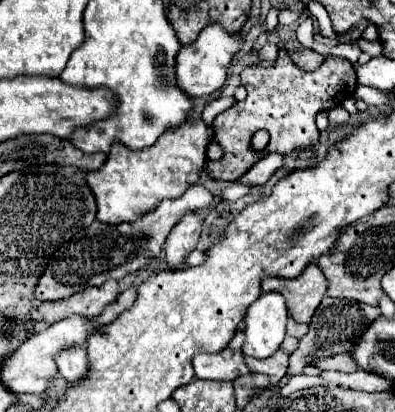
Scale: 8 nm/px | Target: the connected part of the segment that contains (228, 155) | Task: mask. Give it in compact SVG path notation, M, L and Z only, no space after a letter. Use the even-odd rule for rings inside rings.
M279 50L273 66L247 66L241 72L241 84L249 92L247 98L243 102L235 102L229 110L221 112L213 120L215 140L223 148L223 156L207 162L207 174L211 180L235 182L257 162L253 158L261 158L269 152L285 156L291 150L315 146L319 142L319 130L315 126L317 112L339 106L345 98L353 96L357 90L357 76L355 68L345 58L329 56L317 70L305 72L291 62L287 50ZM257 130L267 130L271 136L267 148L261 152L253 150L251 146Z

